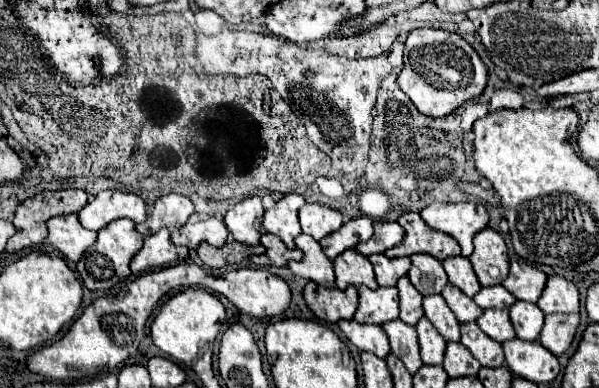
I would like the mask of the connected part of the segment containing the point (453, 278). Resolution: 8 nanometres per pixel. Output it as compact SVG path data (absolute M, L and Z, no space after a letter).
M451 256L451 258L443 260L443 266L445 266L445 272L449 276L449 282L455 284L469 298L473 298L481 290L481 284L479 284L479 280L473 272L473 266L471 266L469 258Z

